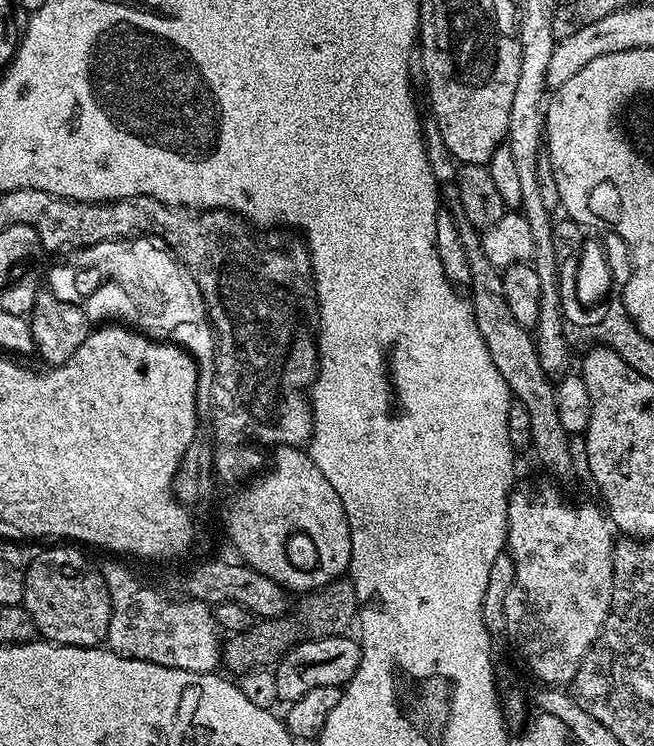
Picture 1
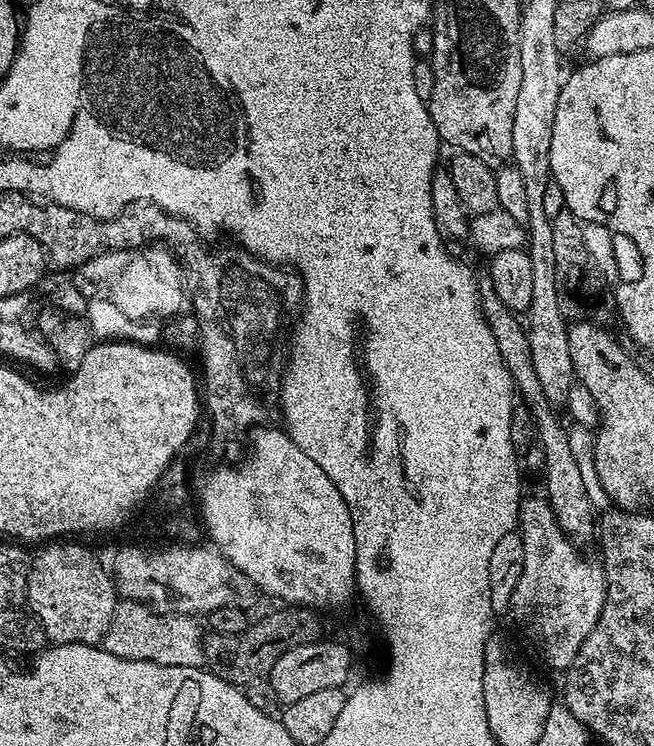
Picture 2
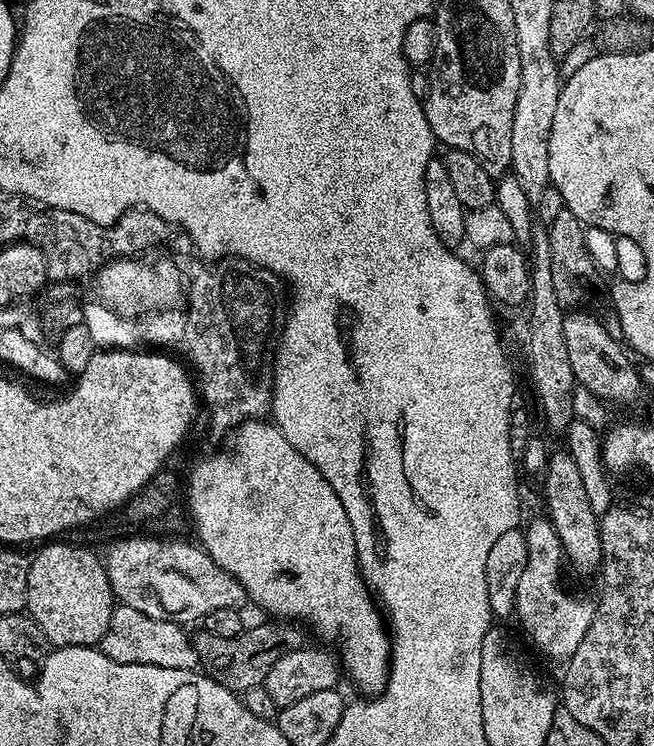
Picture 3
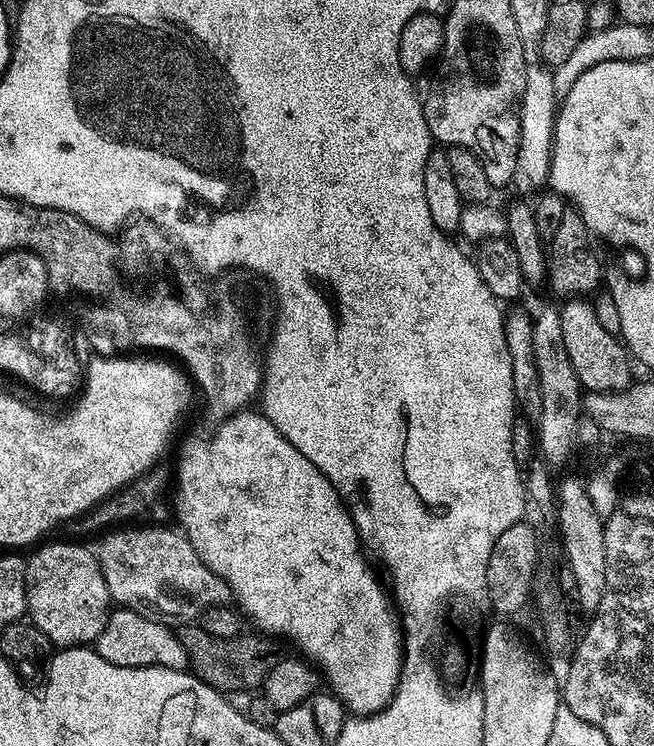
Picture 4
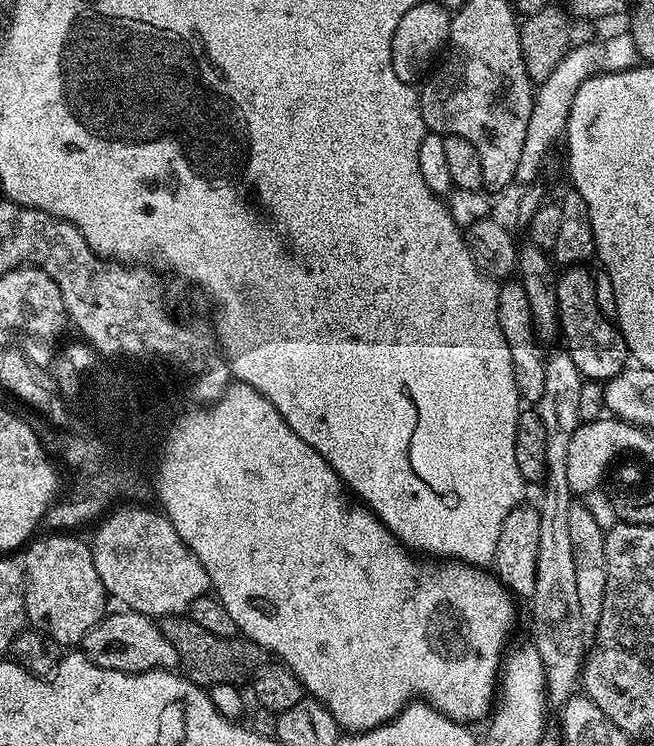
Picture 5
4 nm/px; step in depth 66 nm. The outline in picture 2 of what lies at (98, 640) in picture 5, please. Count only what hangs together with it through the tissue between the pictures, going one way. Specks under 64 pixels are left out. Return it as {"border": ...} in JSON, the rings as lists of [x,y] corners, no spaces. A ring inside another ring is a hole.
{"border":[[[121,599],[116,605],[110,630],[105,634],[102,646],[118,658],[154,662],[162,666],[190,666],[196,670],[204,664],[202,631],[196,623],[190,616],[167,616],[137,600]]]}

